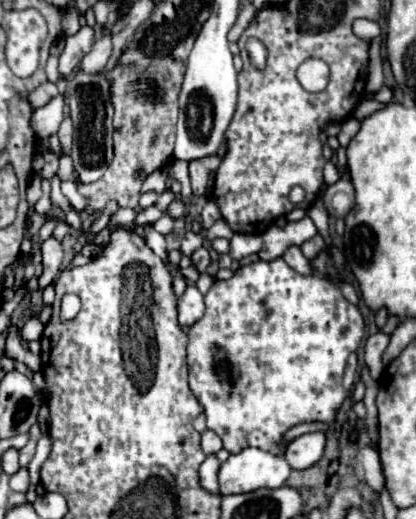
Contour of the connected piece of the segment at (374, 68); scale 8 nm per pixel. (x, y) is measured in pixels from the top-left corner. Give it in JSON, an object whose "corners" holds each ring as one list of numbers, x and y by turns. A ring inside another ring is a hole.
{"corners":[[381,38,373,40,373,44,371,44,371,52,369,52,371,58,369,58,367,98,371,98,371,94,383,86,383,70,381,70,381,52,379,52,379,42,381,42]]}

